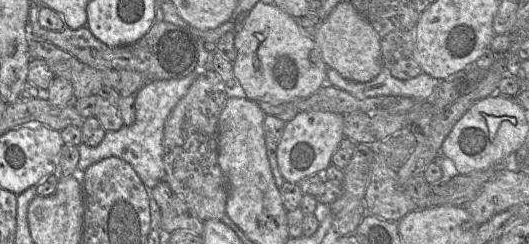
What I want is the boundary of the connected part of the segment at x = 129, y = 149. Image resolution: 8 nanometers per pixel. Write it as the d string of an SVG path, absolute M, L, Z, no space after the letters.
M196 72L179 78L146 82L135 94L136 119L131 125L123 125L116 131L106 131L103 140L94 147L81 142L79 145L79 162L77 169L84 172L89 166L109 157L118 157L129 163L136 171L147 189L153 188L161 180L165 179L165 168L163 162L163 133L166 120L179 100L187 93L189 87L197 77Z

